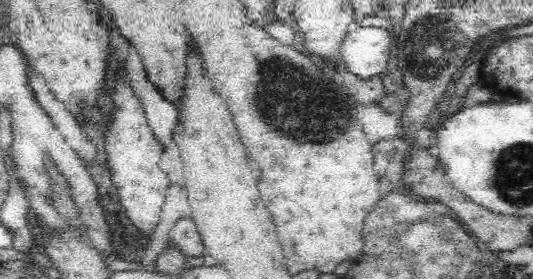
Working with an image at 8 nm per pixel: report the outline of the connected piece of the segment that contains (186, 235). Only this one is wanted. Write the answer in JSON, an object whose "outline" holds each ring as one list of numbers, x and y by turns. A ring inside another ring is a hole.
{"outline":[[184,216,175,221,167,241,174,242,188,257,204,257,206,254,200,232,191,216]]}

